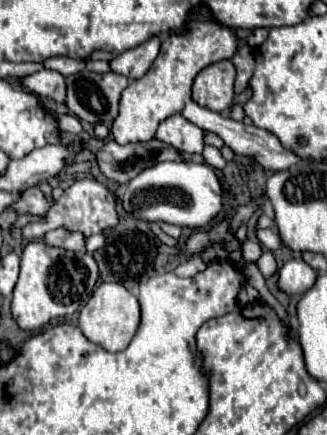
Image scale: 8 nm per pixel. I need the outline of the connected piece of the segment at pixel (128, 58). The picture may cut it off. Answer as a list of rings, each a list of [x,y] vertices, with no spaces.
[[[153,37],[133,49],[127,49],[111,61],[111,71],[125,75],[131,81],[143,77],[147,73],[147,69],[151,67],[151,63],[155,61],[159,47],[161,47],[161,41],[157,37]]]

